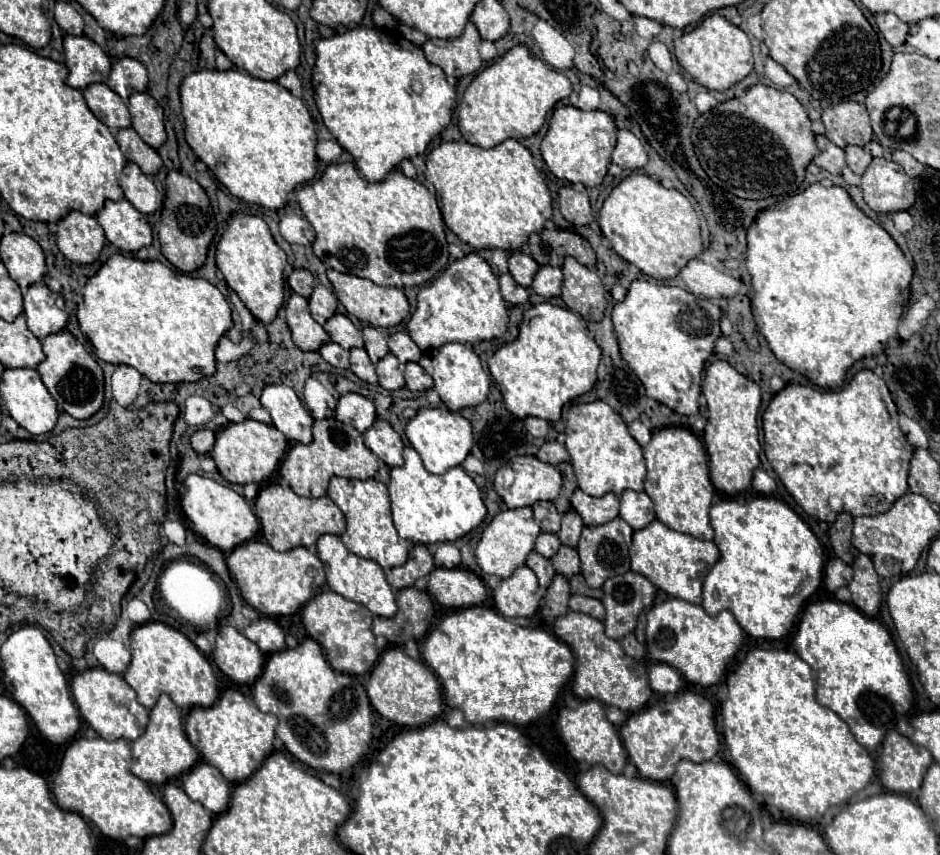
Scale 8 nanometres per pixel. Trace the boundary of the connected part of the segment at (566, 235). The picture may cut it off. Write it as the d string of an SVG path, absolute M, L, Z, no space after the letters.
M548 226L538 234L532 234L528 240L532 258L544 266L562 266L566 256L574 256L580 264L596 270L596 254L592 246L578 234L570 230L560 230L556 226Z

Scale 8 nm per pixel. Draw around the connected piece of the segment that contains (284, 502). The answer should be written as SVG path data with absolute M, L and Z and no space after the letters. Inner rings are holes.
M270 484L259 490L254 501L254 512L258 516L262 534L268 544L278 552L288 552L298 546L312 546L322 534L342 534L346 530L346 518L342 510L328 498L304 498L298 496L290 486Z

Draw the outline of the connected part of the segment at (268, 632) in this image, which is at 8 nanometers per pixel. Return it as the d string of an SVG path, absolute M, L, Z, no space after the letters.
M262 618L262 620L246 626L244 636L252 638L252 642L256 642L256 646L260 646L260 650L264 650L264 654L272 654L276 650L286 648L282 628L270 618Z

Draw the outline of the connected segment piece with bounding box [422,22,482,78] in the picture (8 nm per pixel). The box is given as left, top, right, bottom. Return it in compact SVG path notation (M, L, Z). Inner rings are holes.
M468 22L464 32L458 38L450 38L450 40L430 38L422 46L422 50L428 58L428 62L440 66L446 76L460 78L460 76L472 74L480 68L480 64L482 64L482 58L478 54L480 42L482 42L482 38L480 38L476 26L472 22Z

